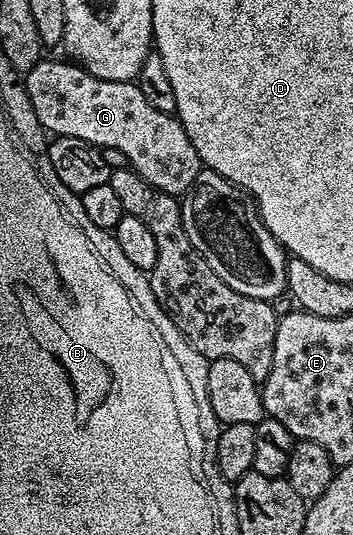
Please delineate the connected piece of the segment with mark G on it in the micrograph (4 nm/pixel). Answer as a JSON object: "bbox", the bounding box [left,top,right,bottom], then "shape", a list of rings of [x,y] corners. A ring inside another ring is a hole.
{"bbox":[23,59,203,195],"shape":[[[43,59],[35,63],[35,67],[31,67],[31,71],[23,77],[31,107],[35,107],[35,115],[46,134],[83,139],[101,149],[116,147],[118,151],[123,151],[123,155],[127,155],[129,168],[134,169],[143,179],[147,179],[151,187],[174,195],[184,195],[193,186],[197,176],[203,172],[203,166],[195,147],[191,147],[191,139],[187,139],[187,131],[176,116],[151,107],[140,84],[132,81],[108,81],[96,77],[94,73],[88,73],[72,60],[64,60]]]}

